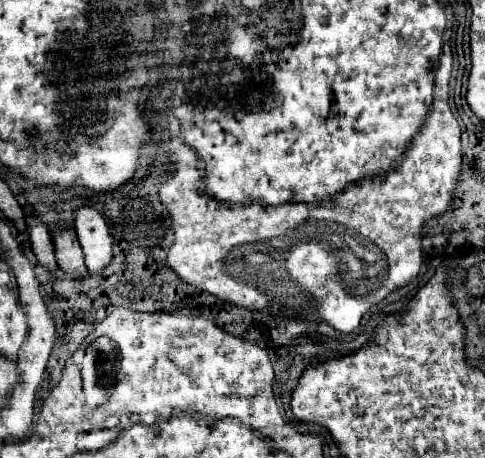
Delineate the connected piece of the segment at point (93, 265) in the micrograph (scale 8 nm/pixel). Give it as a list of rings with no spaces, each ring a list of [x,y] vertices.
[[[88,204],[78,206],[74,212],[74,230],[84,250],[88,272],[100,272],[112,260],[112,238],[102,214]]]

